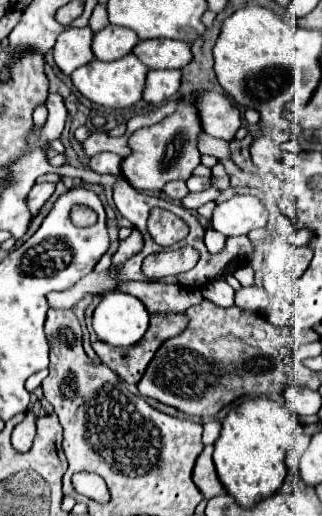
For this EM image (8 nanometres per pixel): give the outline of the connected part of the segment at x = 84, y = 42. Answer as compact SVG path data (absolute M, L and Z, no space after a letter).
M88 26L86 28L66 28L58 36L52 52L54 52L54 62L64 74L72 74L76 68L88 64L94 58L92 36L94 32Z

